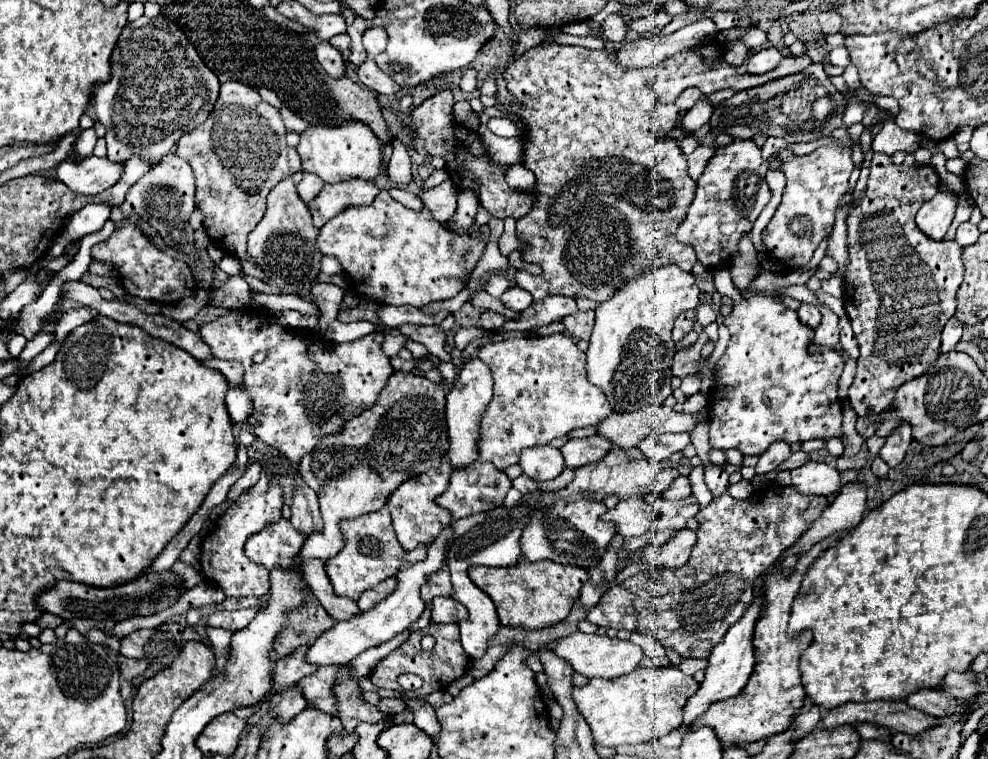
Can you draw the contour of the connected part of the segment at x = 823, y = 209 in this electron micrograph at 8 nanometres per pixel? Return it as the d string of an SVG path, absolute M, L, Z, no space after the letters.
M837 143L831 147L819 147L805 157L797 157L787 151L781 151L777 157L781 159L787 187L781 205L763 229L763 243L785 269L801 269L811 261L821 239L833 229L835 209L849 187L849 175L853 171L851 149Z

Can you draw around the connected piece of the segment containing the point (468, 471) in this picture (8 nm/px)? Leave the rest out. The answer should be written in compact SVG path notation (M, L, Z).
M475 461L467 467L453 469L451 483L449 483L447 491L441 497L437 497L437 503L441 507L449 509L453 513L453 519L461 519L461 517L467 517L467 515L473 515L479 511L487 511L495 505L501 505L509 489L511 489L511 479L507 479L507 475L503 471L495 469L489 463Z

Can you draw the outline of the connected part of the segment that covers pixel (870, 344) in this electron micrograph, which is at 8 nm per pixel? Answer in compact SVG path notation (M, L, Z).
M873 153L865 197L849 209L849 267L845 275L843 303L861 351L857 359L857 373L849 387L849 401L857 415L885 411L891 405L895 391L905 381L923 375L925 369L937 361L941 329L955 313L955 295L963 281L961 247L955 241L933 241L915 225L915 213L923 201L931 199L937 191L939 175L931 165L895 165L889 155Z

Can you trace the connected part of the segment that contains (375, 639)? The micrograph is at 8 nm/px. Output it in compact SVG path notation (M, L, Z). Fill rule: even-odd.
M447 525L439 533L439 537L429 545L429 555L427 555L425 561L401 565L401 569L399 569L399 573L395 577L397 579L397 589L393 593L389 593L385 599L381 599L371 609L357 613L357 617L349 617L349 621L337 621L333 625L333 629L325 631L309 647L307 661L309 663L315 663L315 665L345 665L351 659L355 659L357 655L361 655L365 649L389 641L397 633L405 631L411 623L415 623L419 619L419 615L423 613L423 609L425 609L425 603L419 597L419 587L427 581L427 577L431 573L435 573L435 571L439 571L443 567L445 553L447 553L447 549L449 549L451 543L453 543L453 527Z

